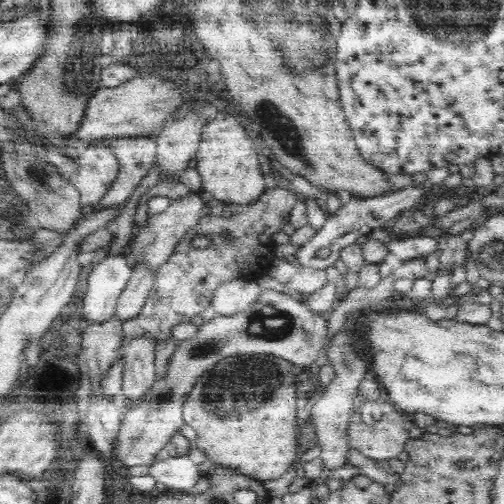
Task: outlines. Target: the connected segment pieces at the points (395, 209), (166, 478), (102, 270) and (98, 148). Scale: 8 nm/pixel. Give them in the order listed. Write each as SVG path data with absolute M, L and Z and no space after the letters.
M415 184L382 196L361 199L356 195L352 196L335 214L329 216L328 221L322 229L317 230L312 240L308 240L299 248L294 255L298 258L298 265L319 270L333 266L344 248L355 244L362 236L369 236L376 229L388 228L402 214L420 207L424 200L425 192Z
M188 454L173 456L167 459L162 459L161 461L155 460L149 465L148 474L153 476L156 479L156 482L160 482L160 484L167 486L168 492L181 494L186 494L186 491L189 488L192 488L202 476L198 469L198 465L188 457Z
M106 256L89 272L88 288L81 306L82 320L104 322L114 314L118 298L128 285L132 268L128 256Z
M94 144L77 156L79 167L69 181L80 191L82 207L98 205L118 178L120 163L106 144Z

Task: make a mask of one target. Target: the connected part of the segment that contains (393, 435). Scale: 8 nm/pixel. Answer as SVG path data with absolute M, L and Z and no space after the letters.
M384 404L384 416L380 416L373 426L366 425L360 415L351 414L347 430L349 446L377 461L400 457L410 439L402 412L392 412L392 408Z

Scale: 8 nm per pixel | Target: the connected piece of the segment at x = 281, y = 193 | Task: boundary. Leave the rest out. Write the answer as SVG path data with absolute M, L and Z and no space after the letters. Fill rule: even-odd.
M266 188L260 198L249 205L226 204L219 218L209 214L202 216L200 222L178 242L170 259L156 270L154 288L141 312L136 318L123 322L124 340L144 335L152 335L156 340L171 338L174 326L190 322L211 305L220 284L239 278L256 281L267 273L276 259L277 244L273 238L290 224L297 200L296 194L288 189ZM196 236L210 238L211 246L201 250L193 248L192 241Z

